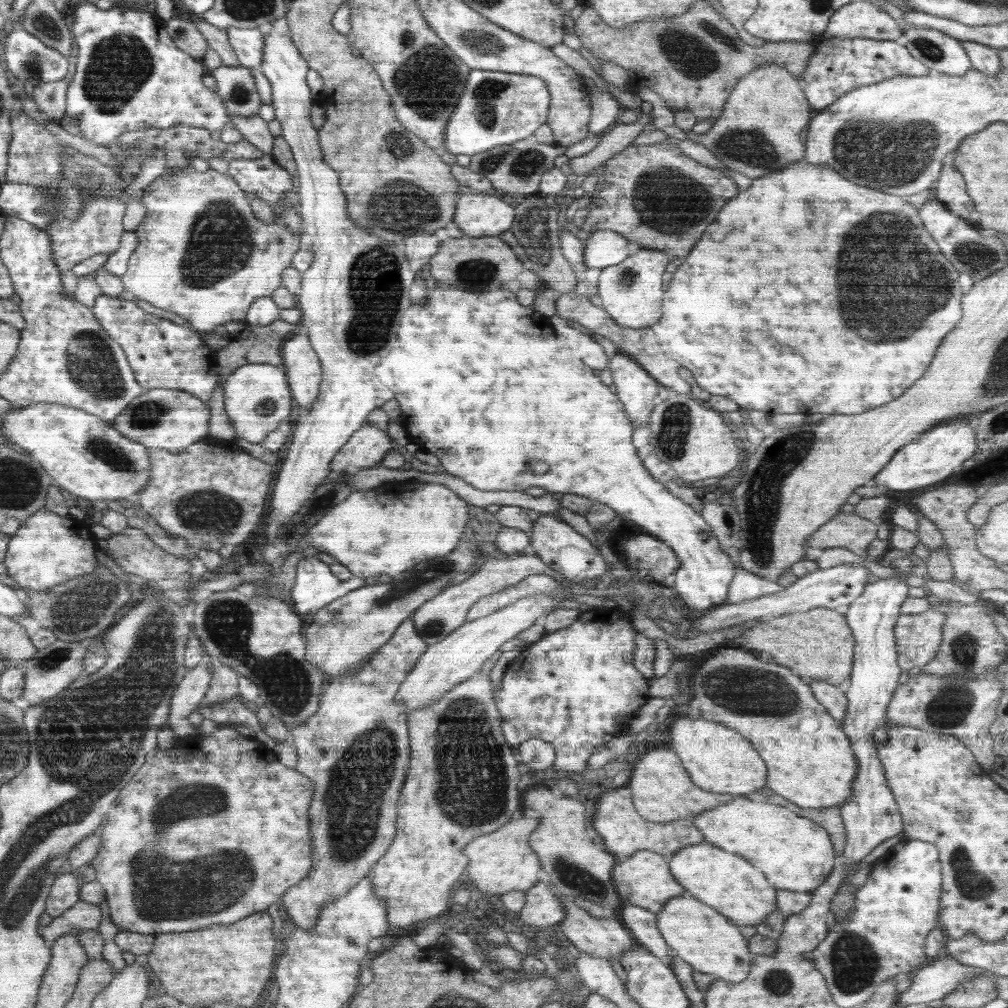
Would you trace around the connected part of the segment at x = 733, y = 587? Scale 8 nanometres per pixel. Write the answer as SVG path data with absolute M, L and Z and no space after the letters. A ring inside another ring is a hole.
M738 568L728 587L727 601L741 603L758 597L778 592L782 586L776 581L756 576L742 568Z

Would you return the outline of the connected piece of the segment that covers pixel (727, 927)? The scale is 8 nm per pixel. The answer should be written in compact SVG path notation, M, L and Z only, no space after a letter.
M684 892L684 894L666 901L662 910L656 915L658 930L667 945L675 952L676 956L691 964L693 970L711 974L717 979L731 983L742 982L749 975L751 960L755 955L749 951L747 940L740 932L739 925L722 916L715 908L700 902L688 892Z

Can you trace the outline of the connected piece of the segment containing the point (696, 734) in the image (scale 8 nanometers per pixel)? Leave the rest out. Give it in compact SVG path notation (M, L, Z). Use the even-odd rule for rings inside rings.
M680 718L670 730L672 748L680 756L686 773L702 790L732 796L746 796L767 786L764 760L746 738L732 728L708 720Z

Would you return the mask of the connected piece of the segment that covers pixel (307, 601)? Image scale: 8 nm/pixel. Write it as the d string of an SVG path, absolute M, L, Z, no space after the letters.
M316 556L297 562L296 585L291 589L290 598L303 620L310 618L329 602L365 585L364 579L360 577L352 576L345 581L339 579L329 566Z

